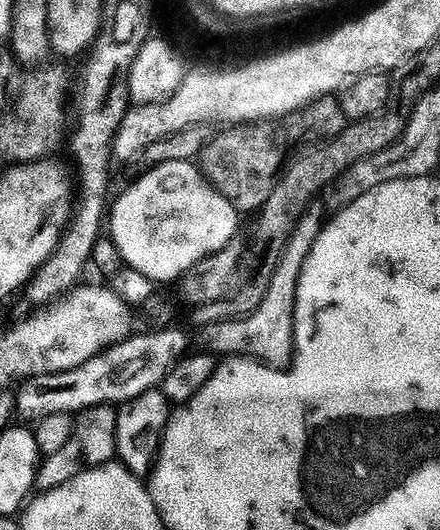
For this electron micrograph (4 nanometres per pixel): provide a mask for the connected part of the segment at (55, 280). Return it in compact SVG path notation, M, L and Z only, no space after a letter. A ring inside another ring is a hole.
M96 178L92 186L86 184L80 188L80 201L72 214L72 221L68 229L62 235L54 255L42 265L38 273L30 279L28 291L30 298L35 302L35 307L42 308L55 300L69 294L75 287L83 281L82 273L86 270L86 265L90 262L90 257L94 254L94 249L98 246L98 237L104 234L104 219L108 214L108 198L106 202L106 182L102 178Z

